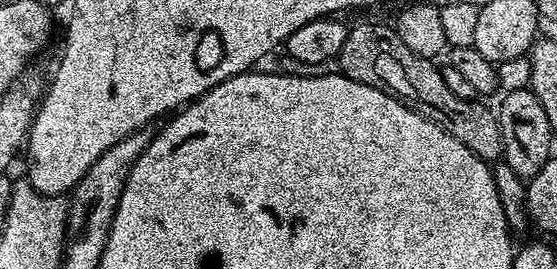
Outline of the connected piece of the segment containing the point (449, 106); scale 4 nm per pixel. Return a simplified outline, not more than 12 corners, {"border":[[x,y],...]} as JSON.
{"border":[[352,24],[342,76],[395,97],[473,155],[502,158],[498,116],[445,87],[390,24]]}

